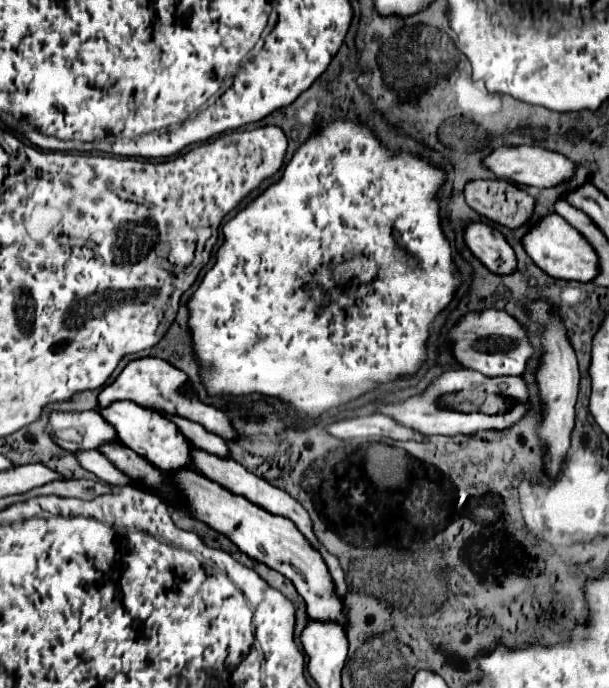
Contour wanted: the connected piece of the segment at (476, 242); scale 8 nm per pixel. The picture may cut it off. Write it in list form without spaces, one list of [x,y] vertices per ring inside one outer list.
[[[469,222],[463,228],[467,248],[495,274],[511,274],[515,270],[515,254],[499,228],[487,222]]]

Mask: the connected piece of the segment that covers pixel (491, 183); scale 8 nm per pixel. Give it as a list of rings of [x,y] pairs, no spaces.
[[[471,180],[463,194],[473,210],[507,228],[523,226],[533,212],[533,198],[507,180]]]

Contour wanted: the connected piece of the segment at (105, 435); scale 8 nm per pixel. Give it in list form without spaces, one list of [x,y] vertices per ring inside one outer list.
[[[53,410],[49,414],[49,426],[53,430],[53,440],[63,450],[91,450],[101,444],[115,442],[115,430],[97,412],[61,412]]]

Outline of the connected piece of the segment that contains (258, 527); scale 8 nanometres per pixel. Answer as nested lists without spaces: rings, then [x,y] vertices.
[[[183,468],[183,472],[171,472],[171,480],[179,484],[179,496],[181,500],[187,500],[187,508],[191,508],[191,512],[183,512],[185,516],[195,518],[225,534],[241,552],[259,560],[261,564],[267,564],[269,568],[277,570],[287,580],[291,580],[297,592],[303,596],[307,604],[307,614],[311,618],[331,620],[345,626],[347,620],[341,612],[343,602],[333,594],[333,582],[325,562],[321,560],[319,552],[309,546],[309,542],[303,538],[303,534],[295,528],[291,520],[265,512],[257,504],[251,504],[243,496],[231,494],[229,490],[221,488],[219,484],[207,480],[205,476],[189,468]]]

